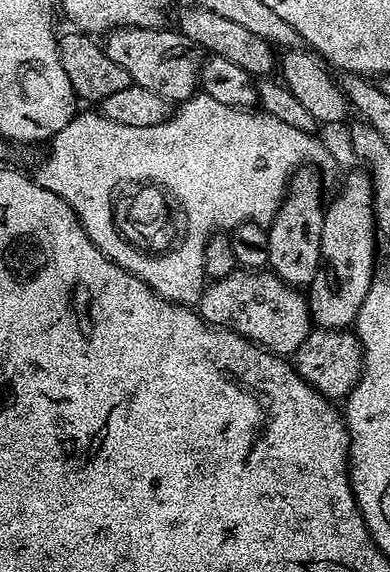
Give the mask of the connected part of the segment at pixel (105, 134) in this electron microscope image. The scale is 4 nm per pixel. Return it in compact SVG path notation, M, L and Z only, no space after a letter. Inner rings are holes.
M200 91L180 102L169 120L155 127L123 127L123 123L96 120L93 121L92 115L84 111L74 115L71 123L67 123L67 127L63 127L63 131L59 131L48 142L49 154L38 163L35 179L39 187L47 187L47 191L59 195L59 199L63 199L63 203L75 211L83 231L87 231L91 243L95 243L95 247L99 247L107 259L117 253L117 257L121 257L119 267L143 279L149 289L177 305L193 307L200 302L203 282L206 280L204 247L210 237L218 231L236 230L244 221L268 226L285 198L293 171L305 166L321 167L329 157L328 151L316 141L318 138L314 134L299 131L299 127L287 127L287 123L261 111L232 109L227 107L227 103L218 103L216 99L211 99L211 95ZM128 181L155 185L176 204L177 201L181 204L181 213L185 216L185 234L182 237L180 234L175 247L164 253L151 253L138 249L121 236L117 224L113 222L113 207L118 192L116 189Z

